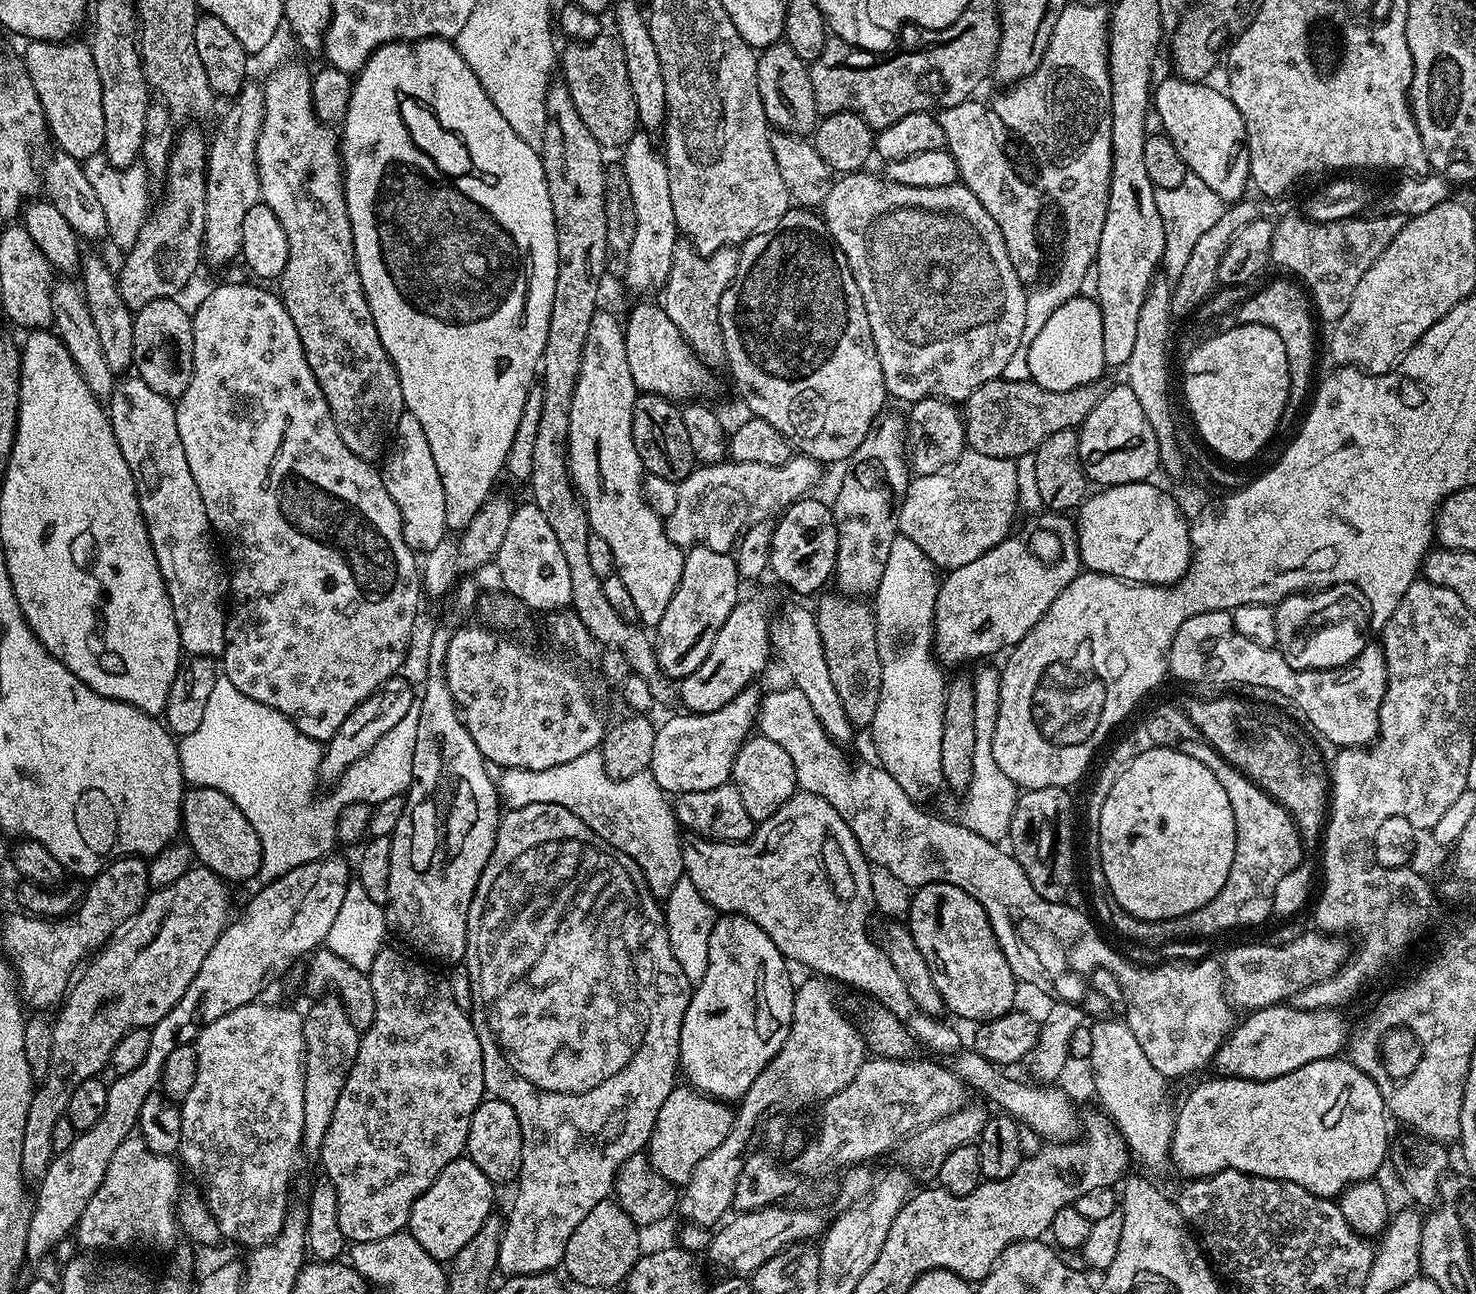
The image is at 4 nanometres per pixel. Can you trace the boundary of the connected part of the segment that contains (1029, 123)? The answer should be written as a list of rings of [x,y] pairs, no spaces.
[[[1072,2],[1065,3],[1063,10],[1060,11],[1060,17],[1058,18],[1058,22],[1054,26],[1054,34],[1052,35],[1052,37],[1050,38],[1050,42],[1046,46],[1046,54],[1042,58],[1042,62],[1038,62],[1038,70],[1034,70],[1033,72],[1028,73],[1028,75],[1023,76],[1021,80],[1015,81],[1015,83],[1013,83],[1011,86],[1005,87],[1008,89],[1006,89],[1005,92],[1002,93],[1001,96],[998,97],[996,101],[994,101],[994,107],[996,109],[996,113],[998,114],[998,118],[1002,118],[1002,122],[1004,123],[1005,129],[1007,129],[1009,133],[1013,132],[1014,135],[1020,136],[1021,142],[1024,143],[1025,146],[1028,147],[1030,151],[1032,151],[1032,156],[1034,159],[1036,159],[1036,168],[1038,171],[1040,171],[1041,185],[1039,184],[1039,187],[1042,189],[1042,192],[1043,192],[1042,187],[1044,187],[1045,194],[1048,195],[1049,198],[1052,199],[1053,202],[1056,203],[1058,207],[1060,207],[1060,212],[1062,215],[1064,215],[1064,253],[1062,253],[1060,256],[1060,260],[1061,260],[1060,269],[1057,270],[1056,277],[1054,277],[1053,280],[1049,282],[1049,284],[1044,284],[1041,286],[1041,288],[1036,288],[1034,290],[1031,289],[1031,291],[1028,292],[1028,301],[1026,302],[1026,326],[1022,326],[1022,338],[1018,338],[1018,350],[1014,350],[1014,355],[1012,355],[1012,357],[1010,358],[1010,362],[1006,362],[1006,370],[1004,371],[1004,374],[1003,374],[1003,379],[1008,381],[1024,381],[1024,380],[1031,379],[1031,376],[1029,374],[1030,362],[1028,358],[1028,351],[1030,350],[1030,346],[1034,342],[1034,338],[1038,338],[1038,330],[1042,330],[1042,326],[1046,326],[1046,321],[1050,319],[1050,314],[1054,314],[1054,310],[1058,310],[1058,306],[1062,306],[1062,302],[1066,302],[1067,300],[1069,300],[1071,296],[1077,295],[1077,293],[1079,293],[1081,289],[1083,289],[1080,287],[1083,286],[1084,279],[1086,279],[1087,276],[1089,279],[1090,273],[1093,271],[1093,268],[1096,262],[1096,255],[1098,254],[1098,238],[1102,238],[1102,222],[1106,218],[1106,210],[1108,209],[1108,191],[1110,190],[1110,170],[1112,169],[1112,139],[1110,138],[1110,130],[1112,129],[1112,83],[1110,82],[1110,76],[1108,74],[1107,61],[1100,60],[1100,63],[1096,61],[1096,55],[1098,55],[1099,52],[1101,55],[1101,52],[1102,52],[1101,41],[1099,44],[1099,42],[1096,41],[1096,39],[1098,39],[1099,36],[1101,39],[1101,36],[1102,36],[1101,30],[1107,29],[1109,19],[1110,19],[1109,13],[1105,11],[1103,7],[1088,7],[1083,2],[1077,2],[1077,4],[1072,4]]]

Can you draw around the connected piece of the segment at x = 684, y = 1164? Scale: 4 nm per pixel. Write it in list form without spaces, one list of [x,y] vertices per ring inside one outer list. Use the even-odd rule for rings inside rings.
[[[688,1086],[673,1088],[666,1102],[662,1102],[662,1110],[658,1110],[654,1130],[646,1145],[649,1162],[672,1184],[687,1184],[694,1166],[698,1166],[698,1162],[702,1162],[702,1158],[716,1149],[726,1134],[730,1134],[733,1115],[733,1109],[725,1101],[714,1100]]]

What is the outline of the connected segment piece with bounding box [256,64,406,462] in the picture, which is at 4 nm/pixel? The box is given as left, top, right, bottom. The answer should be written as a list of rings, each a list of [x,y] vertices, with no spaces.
[[[284,64],[269,74],[268,81],[263,81],[262,87],[264,117],[256,147],[260,199],[270,206],[270,210],[274,210],[278,222],[282,222],[282,230],[286,230],[286,243],[290,245],[286,270],[282,270],[278,277],[278,295],[294,321],[294,330],[298,330],[306,362],[330,406],[338,434],[342,434],[342,442],[346,442],[346,446],[358,454],[358,458],[376,462],[385,455],[396,434],[398,418],[402,418],[406,409],[398,374],[382,346],[382,338],[378,338],[378,330],[358,278],[338,132],[333,125],[324,124],[314,114],[309,69],[304,69],[300,64]]]

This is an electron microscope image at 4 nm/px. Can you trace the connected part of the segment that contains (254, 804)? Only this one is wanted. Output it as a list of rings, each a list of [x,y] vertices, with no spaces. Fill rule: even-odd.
[[[217,678],[214,682],[214,690],[210,694],[210,699],[206,701],[206,711],[202,714],[202,723],[198,725],[198,730],[194,730],[194,734],[186,734],[178,744],[184,782],[185,785],[193,788],[213,788],[214,790],[222,790],[222,794],[226,794],[226,798],[230,798],[234,802],[234,806],[238,806],[238,810],[242,810],[242,814],[246,814],[246,822],[250,822],[250,826],[254,826],[254,830],[258,834],[262,846],[266,849],[266,859],[260,863],[259,879],[267,882],[274,878],[278,878],[282,874],[286,874],[290,870],[294,870],[294,866],[306,866],[306,862],[321,860],[322,857],[329,855],[329,853],[335,849],[332,847],[338,844],[336,823],[340,820],[340,811],[346,806],[350,806],[351,804],[371,804],[375,806],[384,802],[386,798],[404,796],[405,793],[407,793],[408,789],[412,786],[414,738],[418,738],[419,709],[419,703],[414,702],[410,706],[410,710],[406,710],[406,718],[402,718],[398,721],[398,726],[394,726],[394,730],[390,730],[390,734],[382,734],[382,738],[378,738],[378,746],[374,746],[374,750],[370,750],[365,756],[358,758],[358,762],[354,762],[349,766],[344,777],[337,780],[334,787],[331,789],[331,792],[333,791],[332,796],[320,796],[315,800],[312,795],[316,792],[316,784],[318,785],[318,777],[320,774],[320,758],[322,755],[321,741],[310,738],[306,734],[302,734],[298,730],[298,726],[294,726],[294,722],[290,722],[278,710],[274,710],[270,706],[262,706],[262,702],[254,702],[254,698],[242,694],[238,690],[238,686],[234,686],[234,682],[230,682],[223,678]]]

